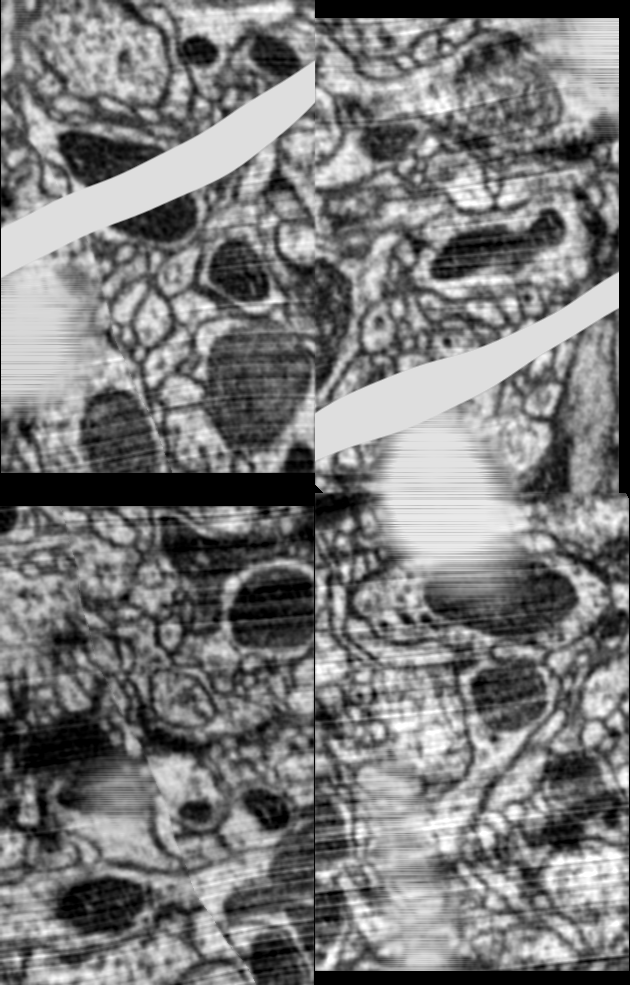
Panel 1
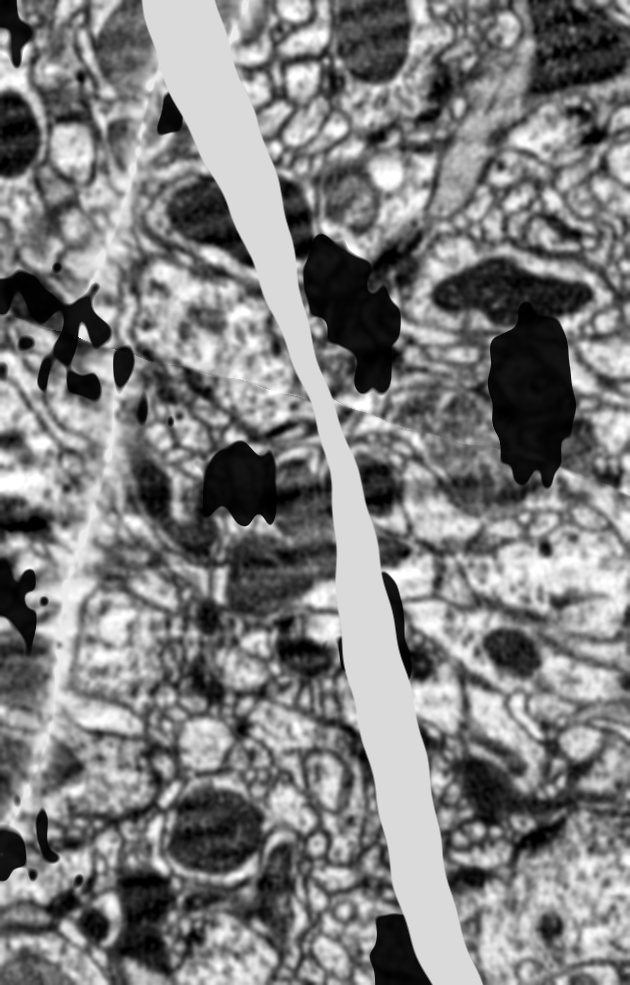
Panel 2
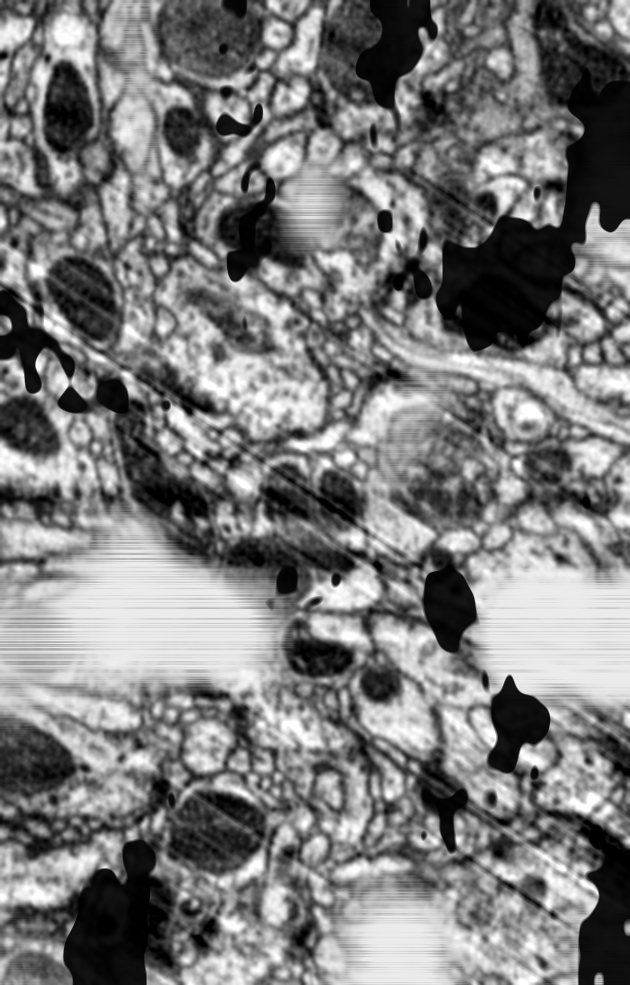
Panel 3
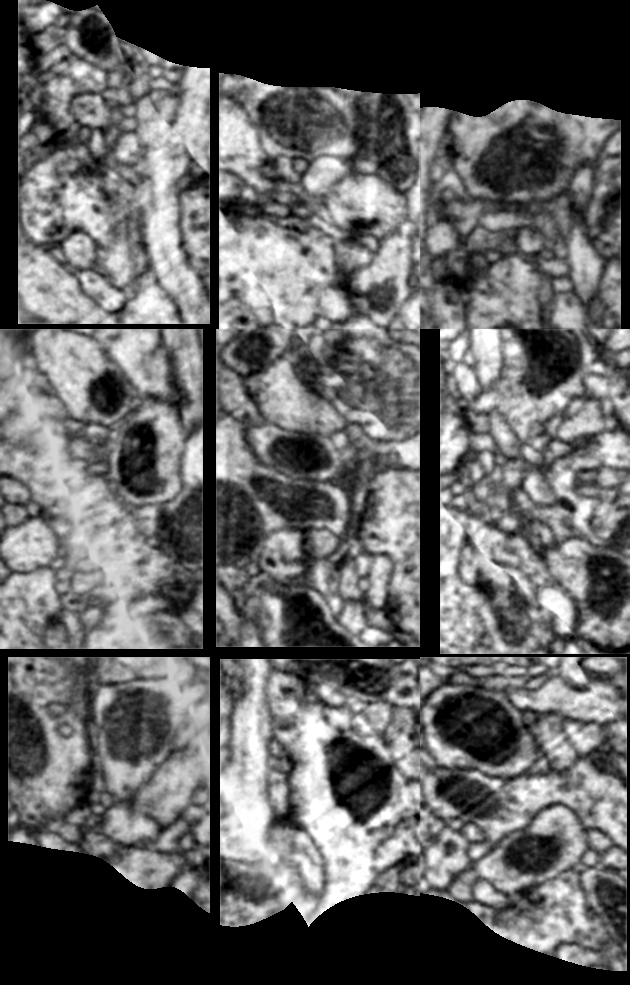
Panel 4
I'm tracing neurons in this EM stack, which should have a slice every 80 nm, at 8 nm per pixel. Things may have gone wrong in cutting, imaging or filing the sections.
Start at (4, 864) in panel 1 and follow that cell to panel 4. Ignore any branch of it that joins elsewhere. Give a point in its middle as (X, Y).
(80, 250)

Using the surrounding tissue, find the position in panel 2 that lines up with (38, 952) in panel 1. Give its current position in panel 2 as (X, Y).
(595, 632)

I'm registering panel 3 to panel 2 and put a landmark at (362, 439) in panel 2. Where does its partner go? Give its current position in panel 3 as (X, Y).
(330, 449)

